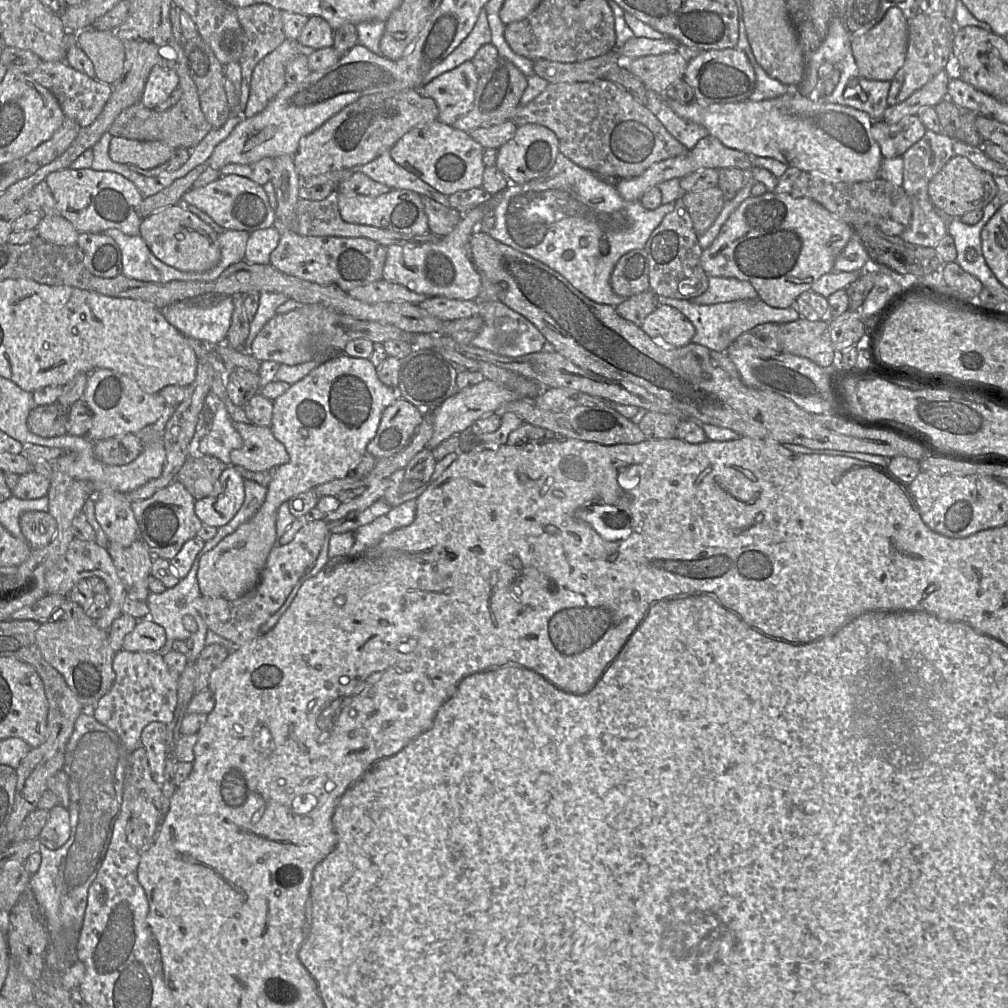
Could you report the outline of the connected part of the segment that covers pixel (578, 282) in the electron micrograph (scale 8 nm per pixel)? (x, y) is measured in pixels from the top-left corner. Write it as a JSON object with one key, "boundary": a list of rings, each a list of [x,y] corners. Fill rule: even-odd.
{"boundary":[[[561,152],[543,176],[523,184],[509,184],[484,204],[489,205],[495,217],[494,227],[487,232],[493,239],[544,263],[590,300],[613,307],[626,299],[615,294],[610,285],[617,261],[631,250],[643,249],[652,232],[675,206],[675,202],[670,202],[648,210],[639,200],[627,201],[620,196],[614,182],[578,166]]]}

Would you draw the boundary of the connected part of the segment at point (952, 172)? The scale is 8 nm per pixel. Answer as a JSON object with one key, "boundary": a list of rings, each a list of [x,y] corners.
{"boundary":[[[954,155],[944,167],[931,179],[928,195],[935,209],[950,219],[960,218],[964,214],[982,210],[997,194],[993,176],[973,165],[967,158]]]}

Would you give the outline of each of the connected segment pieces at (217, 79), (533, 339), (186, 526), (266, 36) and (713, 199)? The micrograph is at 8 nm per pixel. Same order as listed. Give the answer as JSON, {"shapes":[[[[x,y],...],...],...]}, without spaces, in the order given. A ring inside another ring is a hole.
{"shapes":[[[[200,35],[183,44],[187,68],[197,87],[201,110],[212,128],[219,128],[230,117],[223,77],[224,65]]],[[[499,300],[479,302],[483,326],[471,340],[470,345],[507,357],[519,357],[541,352],[546,339],[524,316],[509,308]]],[[[175,479],[151,497],[131,502],[139,527],[139,539],[142,540],[150,556],[171,560],[186,541],[196,537],[202,522],[194,512],[195,501],[186,488]]],[[[268,4],[236,8],[238,20],[246,36],[246,44],[239,59],[241,66],[239,109],[241,112],[248,101],[255,66],[286,39],[281,12]]],[[[718,186],[686,192],[681,196],[681,199],[688,210],[694,230],[698,236],[711,227],[726,201]]]]}

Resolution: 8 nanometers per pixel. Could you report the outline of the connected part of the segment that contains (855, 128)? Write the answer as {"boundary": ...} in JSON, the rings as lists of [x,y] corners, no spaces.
{"boundary":[[[798,91],[760,101],[683,104],[667,98],[666,102],[679,117],[703,126],[724,145],[750,156],[773,158],[839,182],[867,182],[879,177],[883,156],[872,135],[874,121],[853,107],[803,97]]]}

